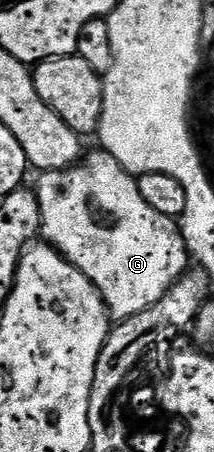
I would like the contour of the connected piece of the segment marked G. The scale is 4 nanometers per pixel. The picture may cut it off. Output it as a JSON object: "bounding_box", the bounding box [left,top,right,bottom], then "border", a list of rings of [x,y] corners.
{"bounding_box":[34,151,190,321],"border":[[[92,151],[83,156],[79,162],[73,163],[70,167],[65,167],[63,171],[45,171],[39,176],[40,184],[34,187],[38,201],[40,202],[40,230],[42,239],[47,246],[55,247],[65,259],[68,259],[76,266],[83,275],[85,275],[94,286],[98,289],[98,293],[102,297],[102,301],[108,307],[109,316],[113,320],[119,321],[129,319],[138,313],[142,313],[142,309],[150,309],[150,305],[154,305],[158,301],[162,301],[162,297],[183,277],[185,271],[190,267],[190,256],[188,254],[188,246],[180,232],[180,224],[175,219],[166,217],[162,213],[158,213],[154,209],[150,209],[150,205],[146,205],[142,193],[138,193],[138,185],[133,176],[128,176],[129,172],[125,170],[121,163],[112,155],[107,155],[104,151]]]}

